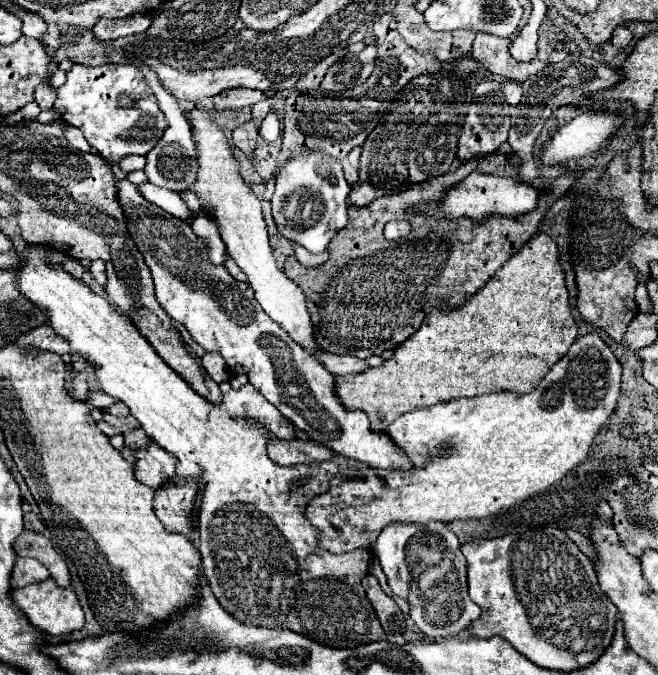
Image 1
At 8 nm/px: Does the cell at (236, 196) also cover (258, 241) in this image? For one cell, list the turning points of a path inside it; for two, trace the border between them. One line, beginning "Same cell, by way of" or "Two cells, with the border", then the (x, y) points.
Same cell, by way of (251, 217)

